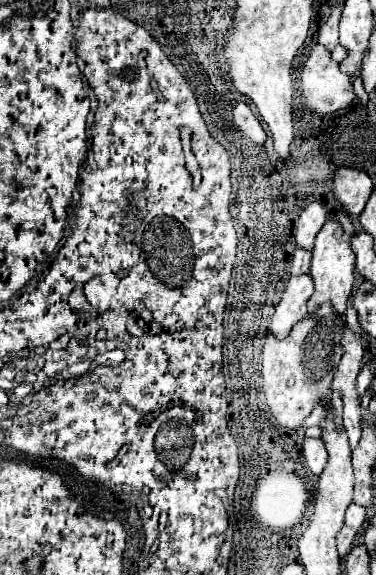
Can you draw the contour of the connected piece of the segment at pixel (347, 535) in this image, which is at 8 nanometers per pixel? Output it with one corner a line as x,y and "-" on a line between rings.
344,526
344,528
338,532
338,536
336,536
336,540
338,540
338,554
340,554
342,558
348,556
348,552
350,552
350,548
352,548
352,542
354,542
354,536
356,536
356,530
350,528
350,526

